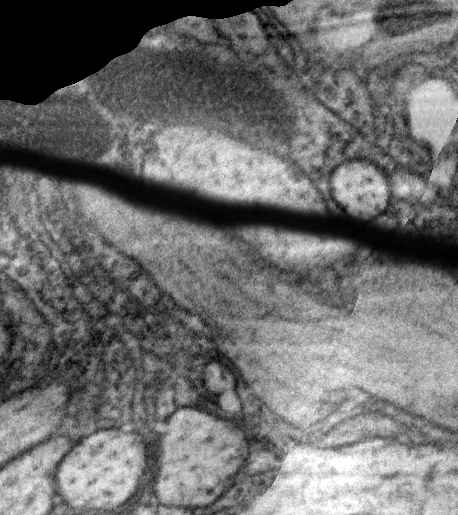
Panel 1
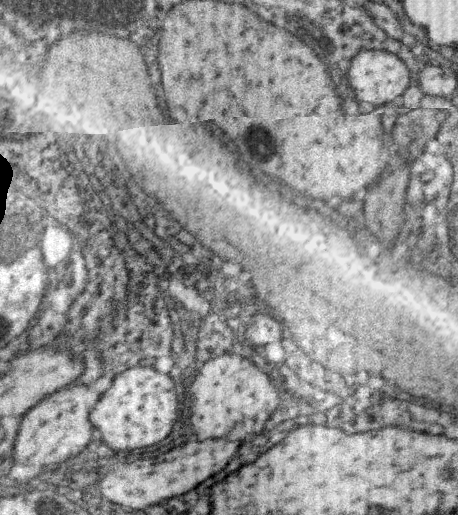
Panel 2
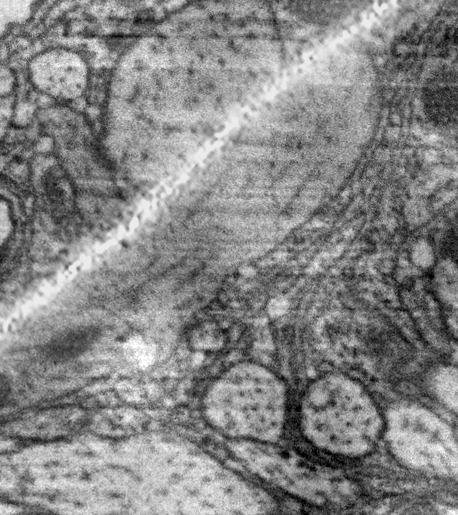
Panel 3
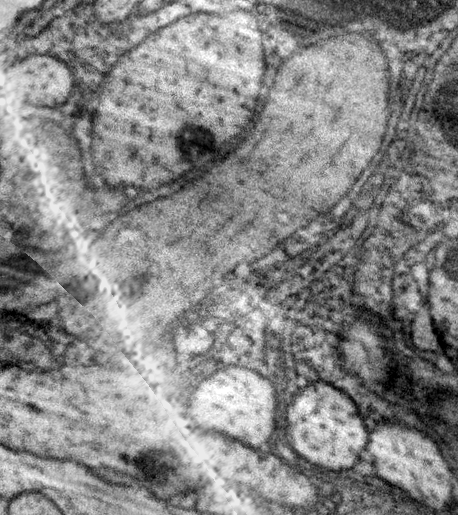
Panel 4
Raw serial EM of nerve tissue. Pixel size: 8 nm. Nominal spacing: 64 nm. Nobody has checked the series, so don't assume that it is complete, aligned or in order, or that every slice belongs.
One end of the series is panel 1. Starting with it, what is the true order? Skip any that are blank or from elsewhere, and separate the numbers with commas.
1, 2, 3, 4

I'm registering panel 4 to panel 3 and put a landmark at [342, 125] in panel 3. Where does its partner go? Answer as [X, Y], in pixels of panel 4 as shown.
[347, 134]

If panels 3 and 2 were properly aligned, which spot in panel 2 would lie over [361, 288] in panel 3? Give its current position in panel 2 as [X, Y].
[112, 284]

